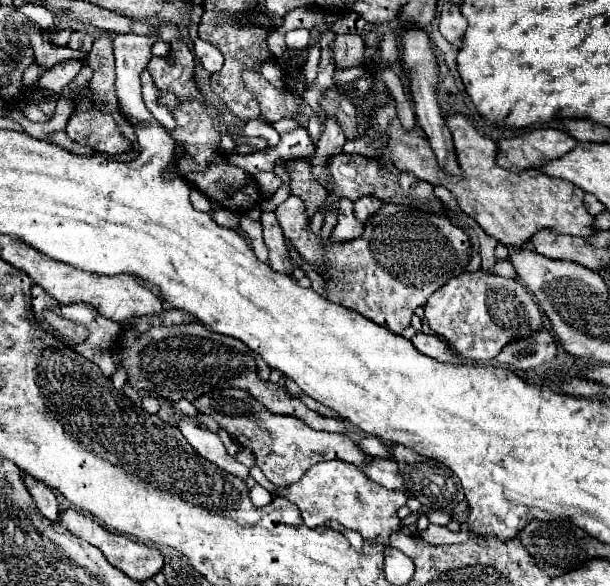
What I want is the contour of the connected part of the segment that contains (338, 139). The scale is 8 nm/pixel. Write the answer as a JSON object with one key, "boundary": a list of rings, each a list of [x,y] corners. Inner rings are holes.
{"boundary":[[[327,117],[327,119],[325,119],[325,129],[323,129],[321,137],[319,137],[317,151],[315,151],[315,155],[313,155],[313,165],[315,165],[313,175],[319,177],[319,183],[321,183],[321,185],[327,183],[327,173],[325,173],[325,169],[323,169],[323,167],[325,167],[325,161],[327,161],[331,155],[341,153],[341,147],[343,147],[345,141],[347,141],[347,139],[345,139],[345,133],[341,131],[341,125],[339,125],[335,119]]]}

